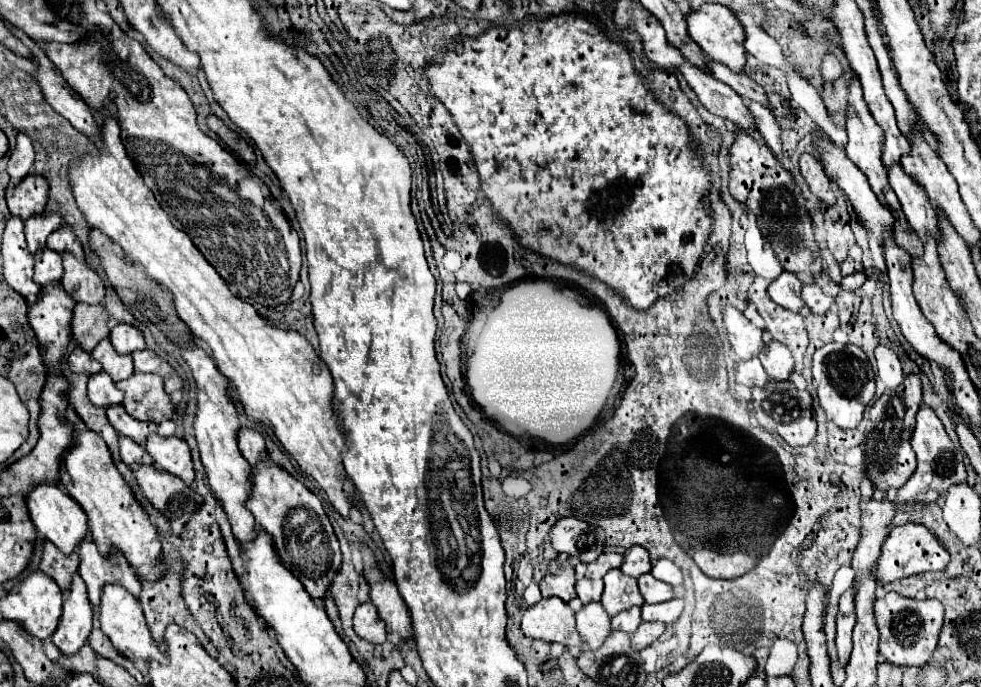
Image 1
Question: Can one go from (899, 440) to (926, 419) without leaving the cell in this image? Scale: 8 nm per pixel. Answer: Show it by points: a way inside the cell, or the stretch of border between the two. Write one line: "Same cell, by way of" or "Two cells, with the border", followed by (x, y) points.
Two cells, with the border (898, 490), (911, 478), (911, 475), (917, 468), (915, 451), (911, 447), (911, 437), (916, 425), (917, 411), (923, 405)

